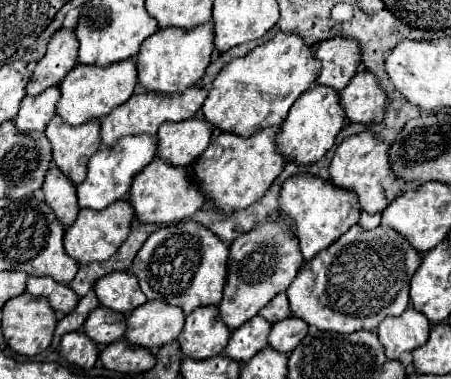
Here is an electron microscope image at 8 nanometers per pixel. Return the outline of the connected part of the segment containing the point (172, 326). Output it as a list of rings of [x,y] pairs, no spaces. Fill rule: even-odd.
[[[146,301],[134,309],[128,319],[126,339],[146,349],[158,349],[170,341],[176,341],[184,327],[184,313],[162,301]]]

